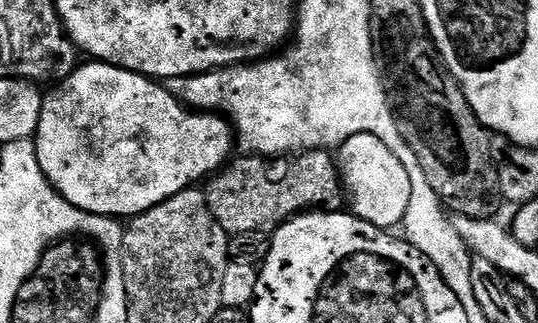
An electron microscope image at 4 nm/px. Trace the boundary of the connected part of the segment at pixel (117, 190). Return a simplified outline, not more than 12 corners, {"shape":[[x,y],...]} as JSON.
{"shape":[[85,62],[41,102],[37,161],[132,218],[225,167],[224,115]]}

